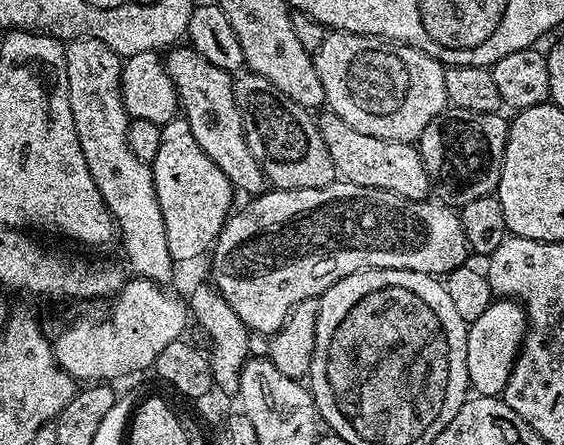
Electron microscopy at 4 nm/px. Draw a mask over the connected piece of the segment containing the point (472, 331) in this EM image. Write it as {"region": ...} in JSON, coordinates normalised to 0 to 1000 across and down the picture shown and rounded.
{"region":[[[878,672],[849,708],[849,717],[830,724],[828,843],[832,872],[848,892],[888,892],[899,870],[899,852],[910,831],[924,764],[931,757],[934,724],[931,699],[915,676]]]}

